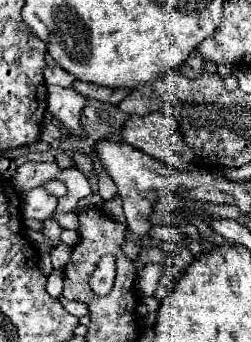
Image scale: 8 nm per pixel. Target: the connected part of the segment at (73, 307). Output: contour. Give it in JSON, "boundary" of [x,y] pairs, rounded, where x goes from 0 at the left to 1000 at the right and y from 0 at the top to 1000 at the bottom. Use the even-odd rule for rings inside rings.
{"boundary":[[[235,865],[227,874],[251,892],[259,906],[271,915],[283,915],[287,921],[299,921],[319,930],[355,915],[351,898],[335,886],[279,880],[279,877],[259,874],[251,865]]]}

